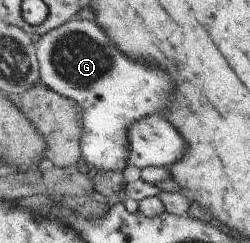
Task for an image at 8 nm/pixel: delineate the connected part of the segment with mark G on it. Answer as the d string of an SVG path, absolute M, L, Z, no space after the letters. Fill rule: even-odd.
M89 20L68 21L64 26L43 35L36 42L36 52L40 62L40 80L57 94L77 102L83 108L83 136L81 136L81 156L87 164L96 170L117 171L117 168L128 165L131 140L129 130L141 118L163 112L169 106L173 82L161 70L149 68L143 62L135 62L125 56L113 40L105 34L101 26Z

